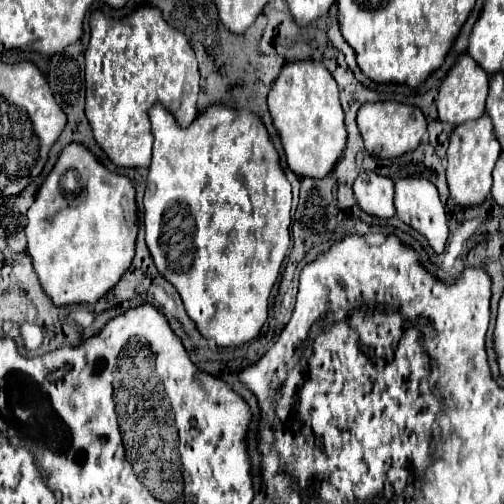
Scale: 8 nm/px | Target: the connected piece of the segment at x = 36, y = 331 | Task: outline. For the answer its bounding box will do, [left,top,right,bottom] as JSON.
[20,323,44,349]

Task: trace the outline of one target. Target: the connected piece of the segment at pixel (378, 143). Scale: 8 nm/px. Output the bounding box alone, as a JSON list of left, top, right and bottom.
[358,101,426,159]

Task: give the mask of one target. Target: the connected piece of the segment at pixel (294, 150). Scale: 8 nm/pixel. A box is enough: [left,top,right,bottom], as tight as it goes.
[268,61,346,177]

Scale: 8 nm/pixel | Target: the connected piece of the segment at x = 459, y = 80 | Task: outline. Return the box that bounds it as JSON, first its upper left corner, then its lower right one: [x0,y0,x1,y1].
[438,55,488,127]

